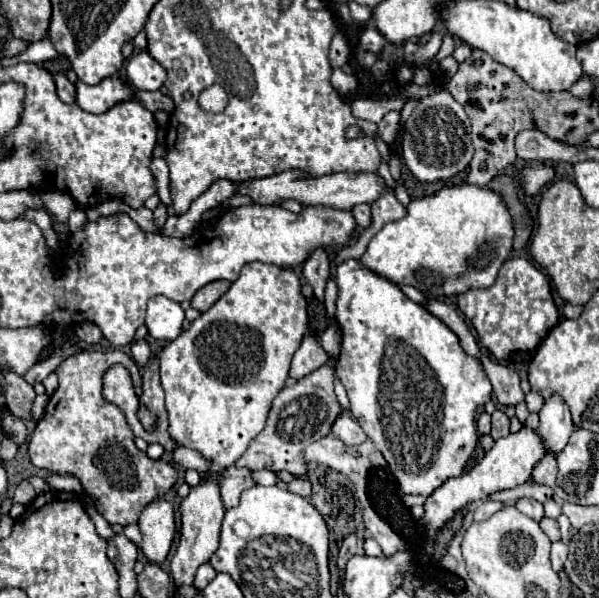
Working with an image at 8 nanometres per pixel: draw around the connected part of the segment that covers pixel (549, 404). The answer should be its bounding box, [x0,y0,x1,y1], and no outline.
[540,394,572,454]

